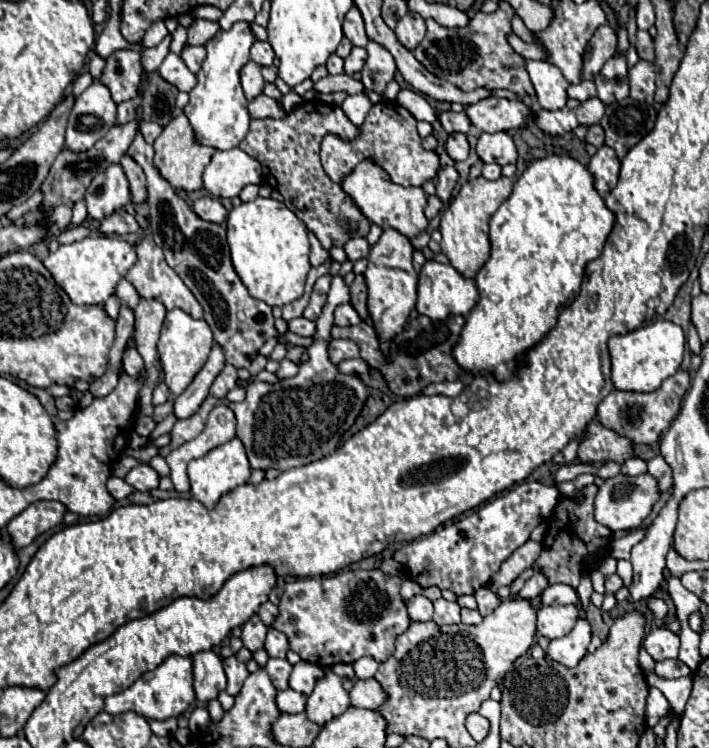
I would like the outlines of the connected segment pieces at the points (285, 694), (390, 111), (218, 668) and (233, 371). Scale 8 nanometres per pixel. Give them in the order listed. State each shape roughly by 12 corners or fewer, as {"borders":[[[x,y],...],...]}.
{"borders":[[[277,692],[277,708],[287,714],[305,710],[305,694]],[[397,102],[373,104],[361,136],[325,136],[321,162],[341,184],[373,160],[401,186],[435,178],[439,156]],[[199,652],[193,660],[197,702],[215,700],[227,686],[221,658]],[[231,364],[219,372],[211,396],[223,400],[237,384],[237,368]]]}

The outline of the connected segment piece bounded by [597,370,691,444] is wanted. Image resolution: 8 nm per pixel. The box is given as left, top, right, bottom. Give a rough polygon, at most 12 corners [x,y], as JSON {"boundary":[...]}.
{"boundary":[[689,374],[655,392],[613,390],[597,410],[603,426],[655,444],[679,414]]}

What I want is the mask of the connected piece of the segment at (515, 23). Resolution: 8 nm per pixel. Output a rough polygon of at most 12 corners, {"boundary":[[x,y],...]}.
{"boundary":[[519,16],[511,20],[513,32],[525,42],[533,42],[533,34],[527,30]]}

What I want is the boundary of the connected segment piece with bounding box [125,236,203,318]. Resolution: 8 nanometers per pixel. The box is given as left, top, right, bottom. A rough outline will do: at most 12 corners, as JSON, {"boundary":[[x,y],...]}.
{"boundary":[[151,236],[127,270],[141,298],[203,318],[201,304],[167,266]]}

